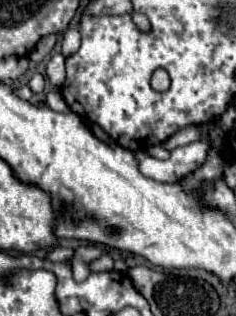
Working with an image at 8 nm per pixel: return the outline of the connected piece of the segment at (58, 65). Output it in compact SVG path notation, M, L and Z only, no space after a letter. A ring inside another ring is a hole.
M56 54L56 58L50 60L50 82L54 86L62 86L66 78L66 72L64 72L64 56L62 54Z

